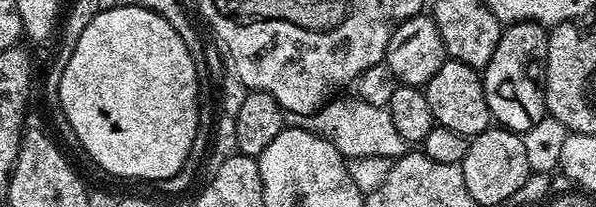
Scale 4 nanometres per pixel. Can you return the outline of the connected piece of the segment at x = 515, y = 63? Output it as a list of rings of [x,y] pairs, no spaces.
[[[536,21],[507,24],[496,43],[496,51],[481,74],[490,116],[503,129],[523,135],[547,116],[546,95],[540,82],[546,75],[548,33]]]

